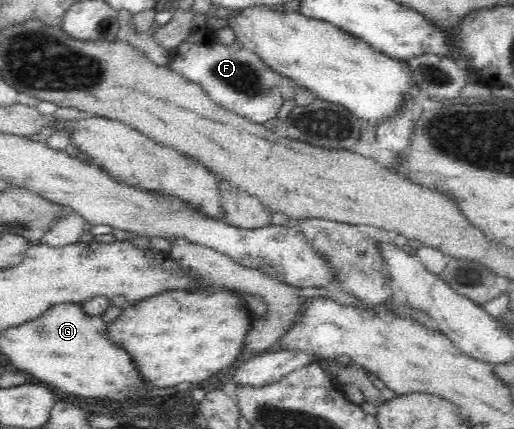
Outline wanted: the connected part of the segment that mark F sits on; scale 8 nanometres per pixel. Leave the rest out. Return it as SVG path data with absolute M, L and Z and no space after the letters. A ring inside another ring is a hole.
M206 25L190 34L169 53L170 60L166 66L170 70L199 84L214 102L234 114L246 117L250 122L263 124L275 118L282 106L279 86L283 76L238 41L230 45L221 43L216 38L216 31Z

